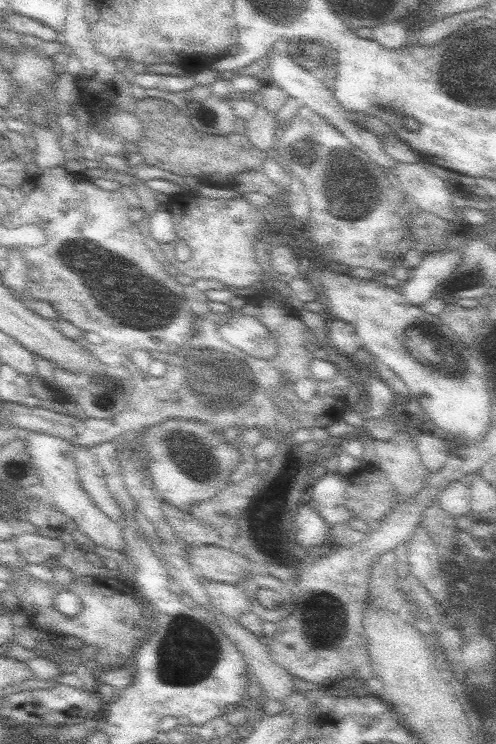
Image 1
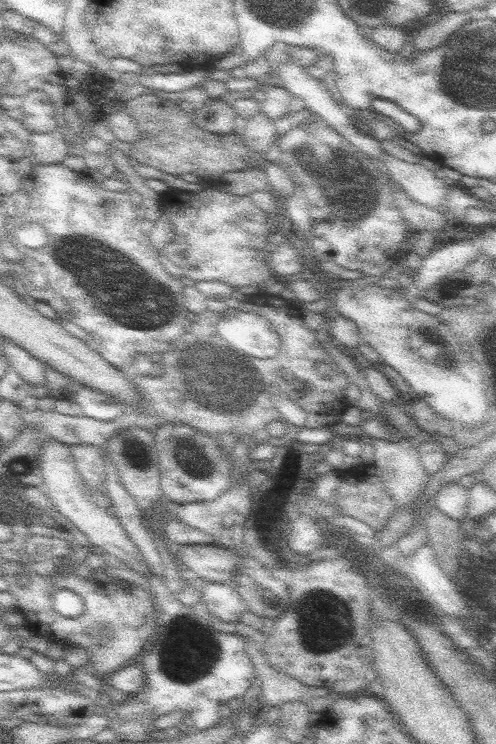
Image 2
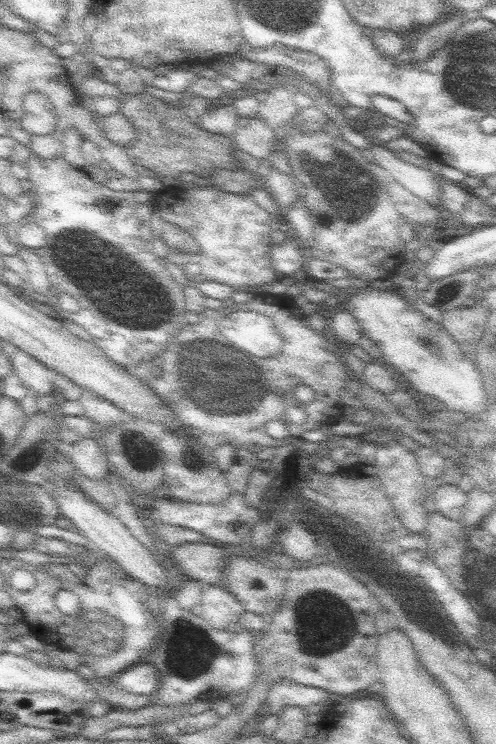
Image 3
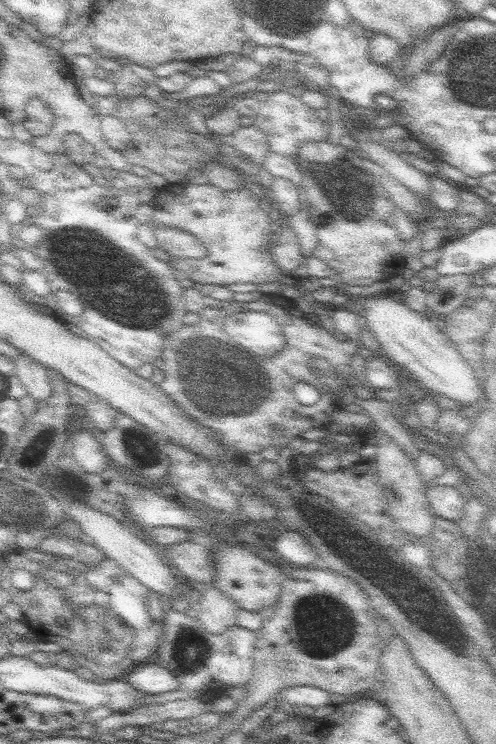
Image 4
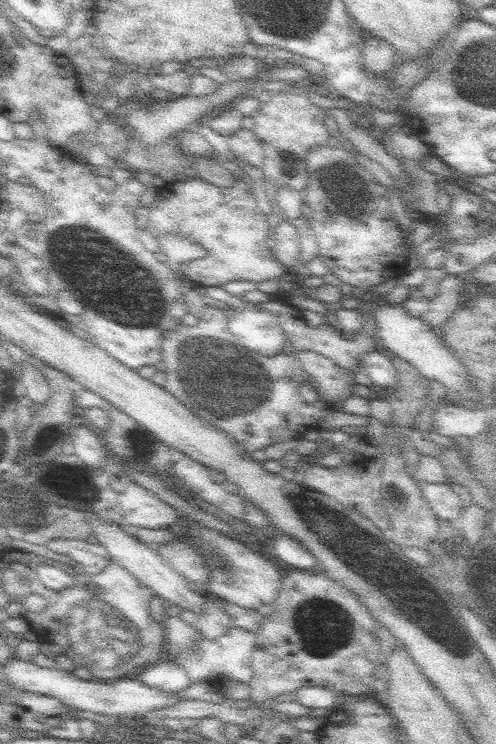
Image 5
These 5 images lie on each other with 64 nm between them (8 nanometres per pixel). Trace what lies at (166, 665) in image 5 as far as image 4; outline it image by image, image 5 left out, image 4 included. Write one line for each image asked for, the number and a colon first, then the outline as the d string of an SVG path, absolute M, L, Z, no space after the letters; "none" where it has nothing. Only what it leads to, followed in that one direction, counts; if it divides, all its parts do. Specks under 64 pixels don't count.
4: M147 662L145 666L129 672L129 676L125 676L125 680L131 688L137 688L137 690L149 692L149 694L171 692L181 686L175 672L169 672L163 664L155 664L155 662Z

